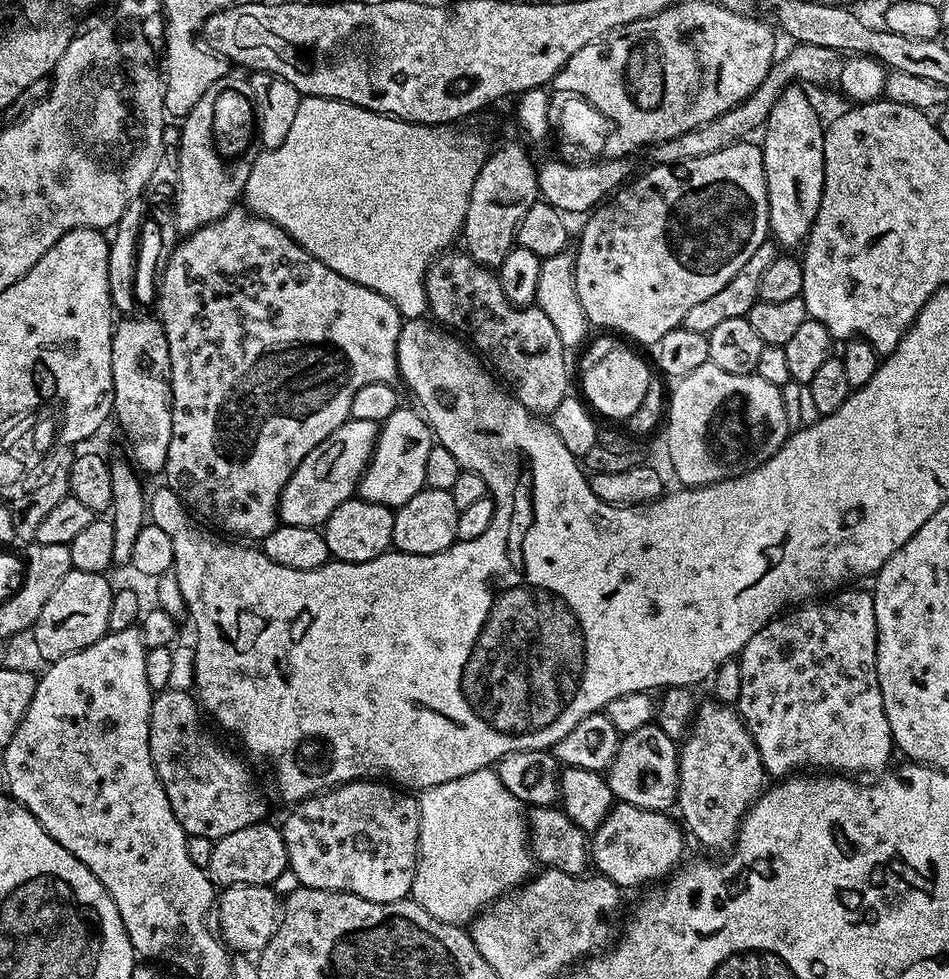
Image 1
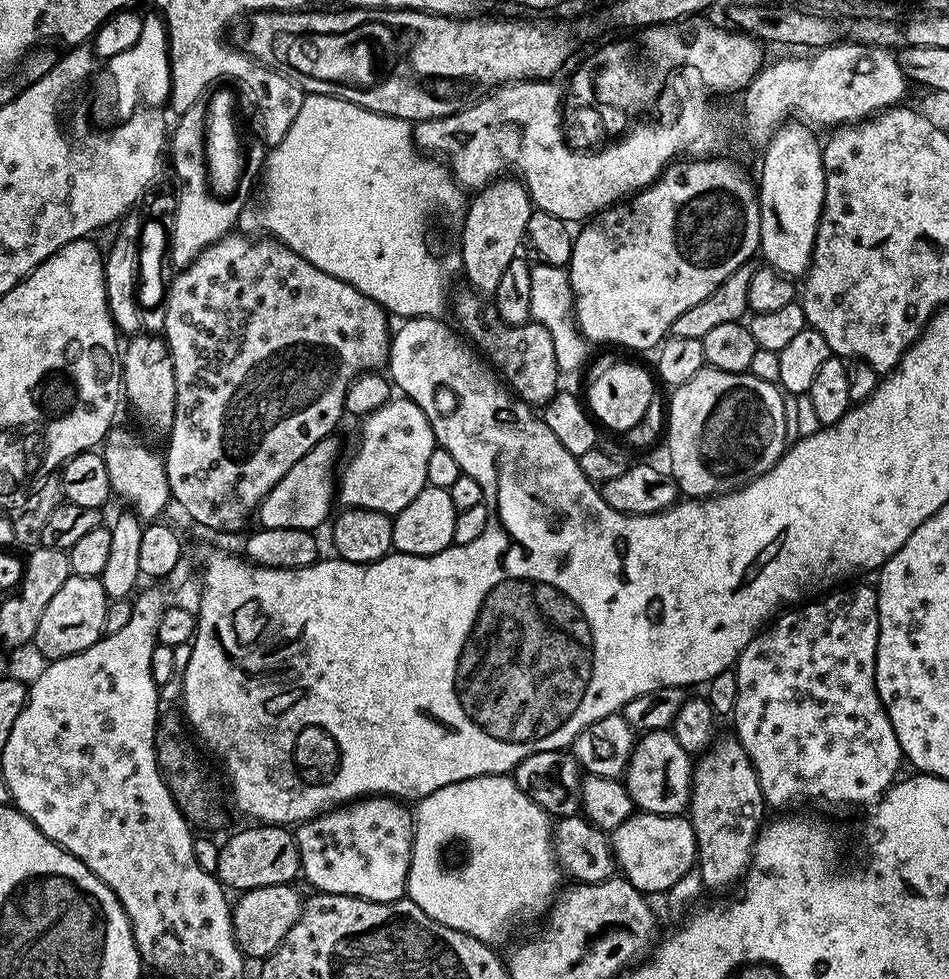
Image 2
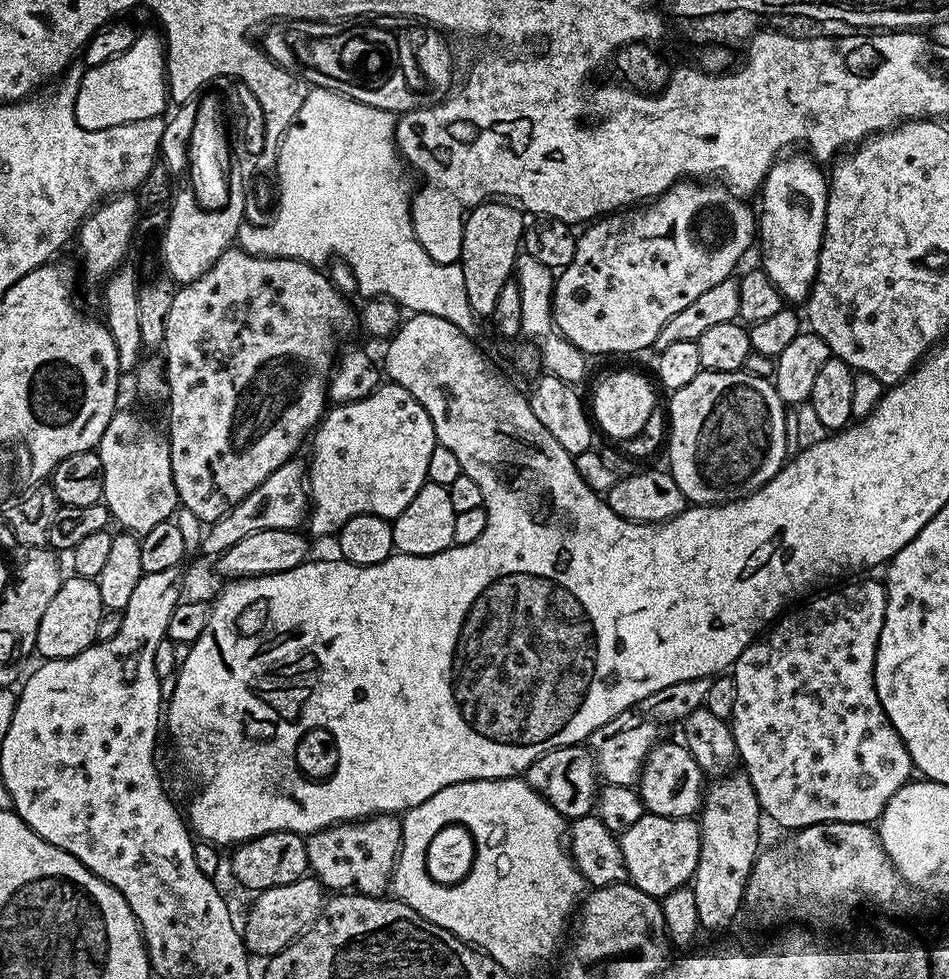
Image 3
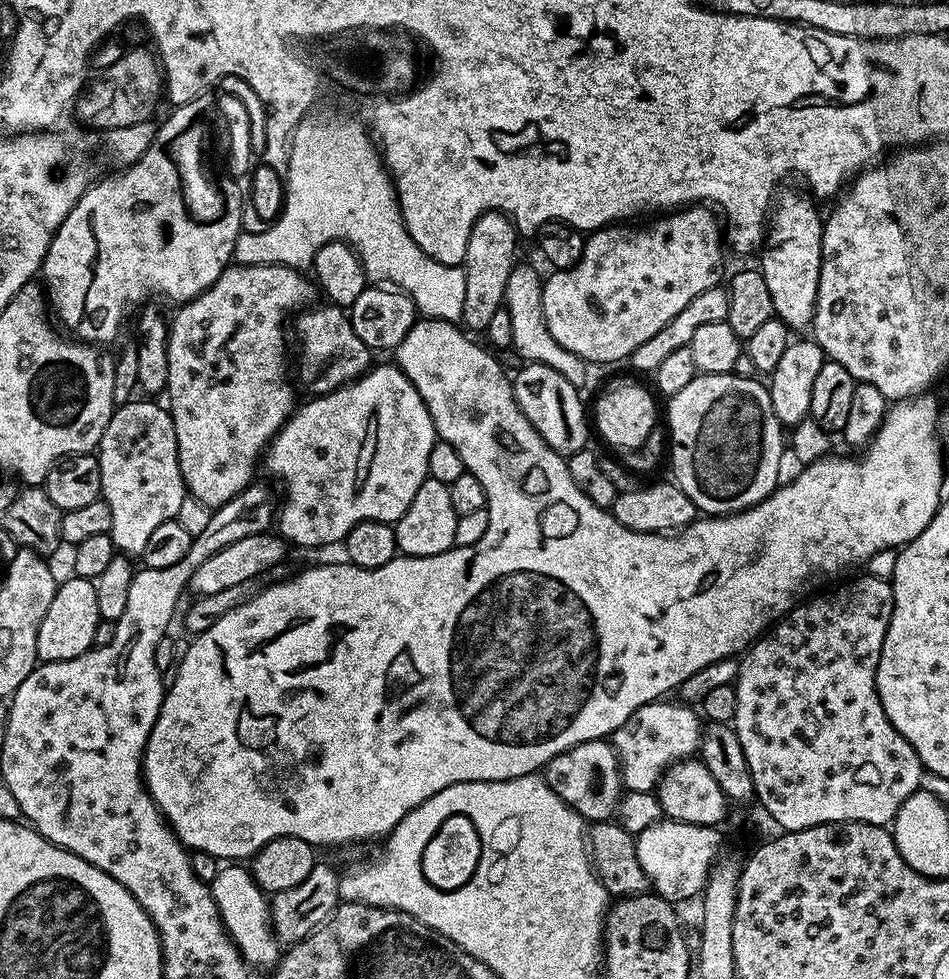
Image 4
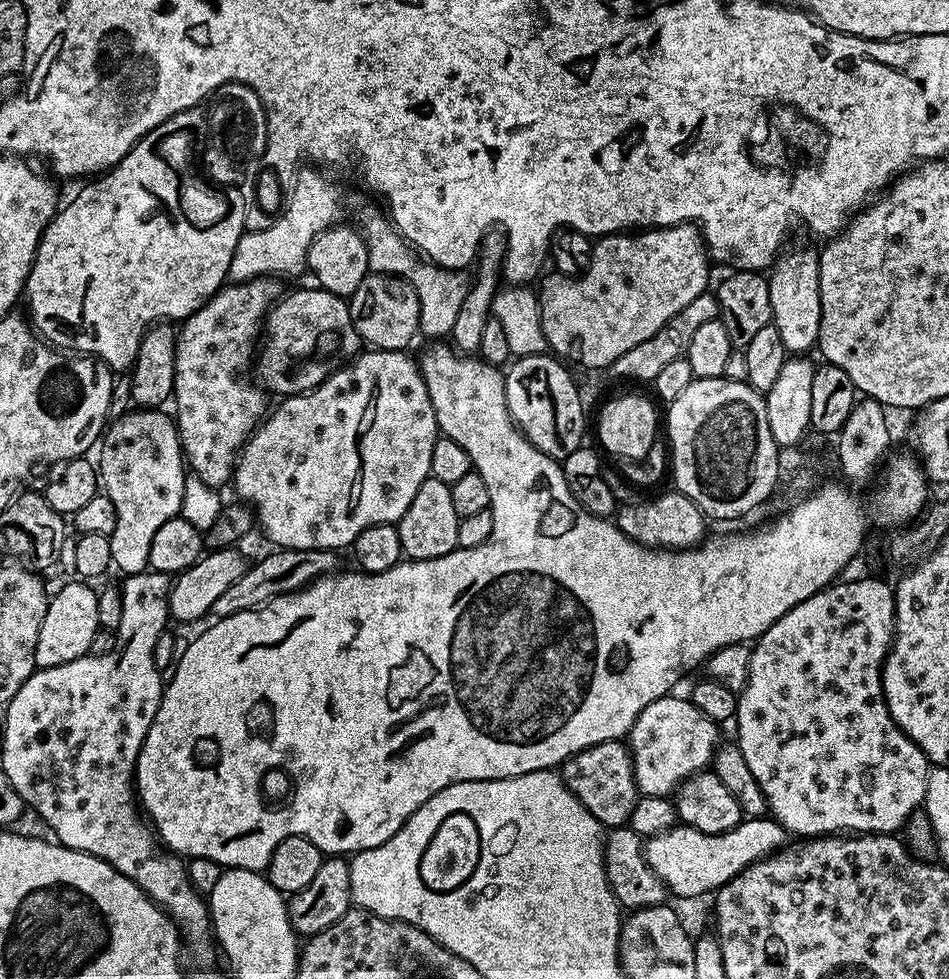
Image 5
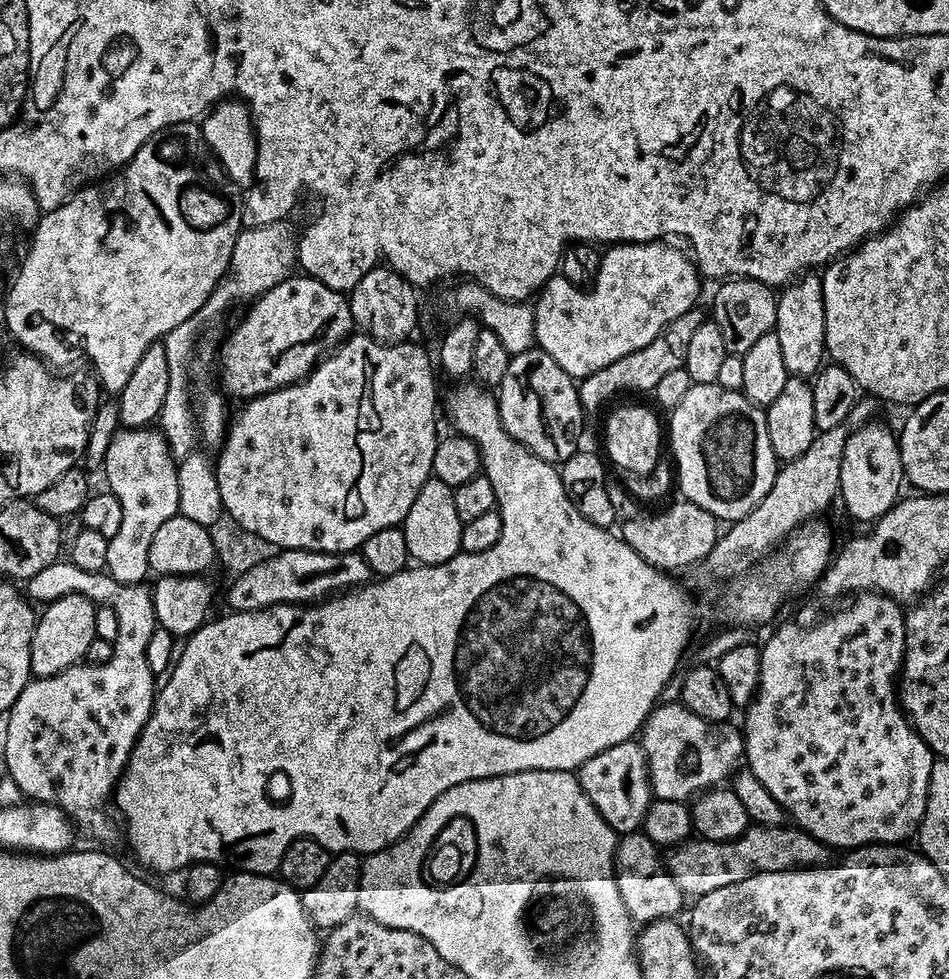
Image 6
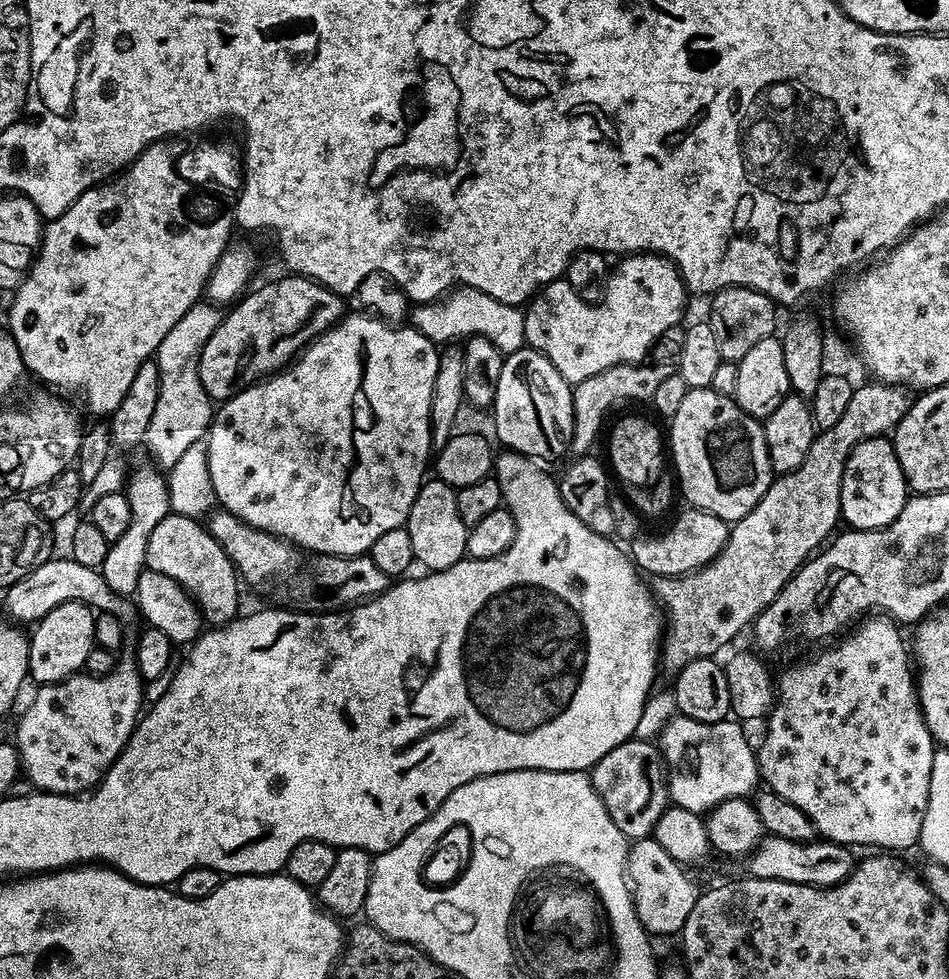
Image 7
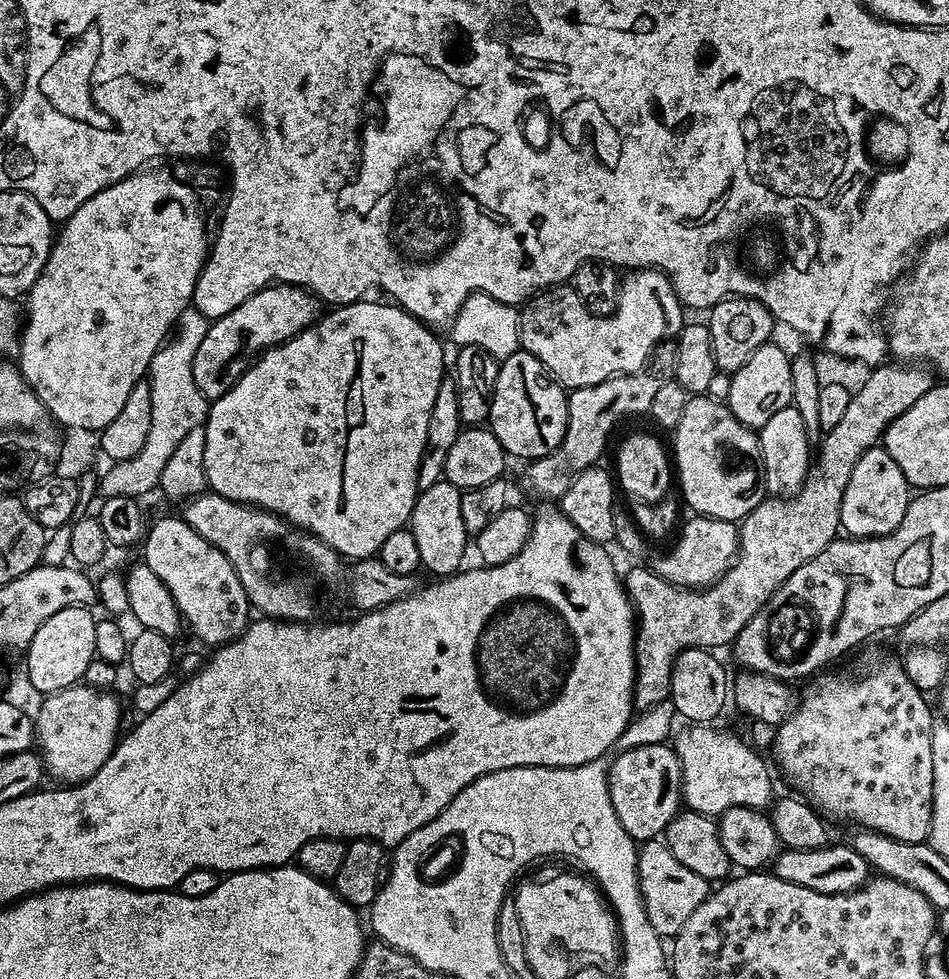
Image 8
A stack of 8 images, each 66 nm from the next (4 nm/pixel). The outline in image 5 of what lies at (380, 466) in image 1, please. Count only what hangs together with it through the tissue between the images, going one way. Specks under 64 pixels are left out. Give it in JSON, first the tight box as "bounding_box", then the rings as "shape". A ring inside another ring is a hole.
{"bounding_box":[234,350,438,552],"shape":[[[364,350],[360,355],[349,359],[347,363],[330,373],[317,388],[302,393],[301,396],[285,396],[280,404],[271,409],[264,419],[257,424],[251,436],[244,443],[243,450],[236,460],[234,485],[236,492],[245,505],[251,507],[255,523],[264,531],[266,539],[277,549],[293,548],[294,550],[322,550],[330,552],[355,545],[358,534],[370,526],[379,524],[396,524],[406,514],[410,502],[414,502],[414,494],[418,494],[418,486],[429,479],[430,454],[434,451],[434,442],[438,435],[434,406],[430,402],[430,394],[426,390],[426,382],[420,373],[419,363],[408,357],[407,351],[375,351]]]}

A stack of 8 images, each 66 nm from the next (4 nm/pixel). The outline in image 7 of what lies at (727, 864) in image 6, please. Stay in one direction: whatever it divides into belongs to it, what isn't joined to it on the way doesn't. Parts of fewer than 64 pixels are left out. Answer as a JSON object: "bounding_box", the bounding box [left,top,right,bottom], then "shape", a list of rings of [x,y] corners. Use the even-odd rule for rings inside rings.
{"bounding_box":[746,835,854,888],"shape":[[[765,835],[757,848],[747,857],[746,872],[748,876],[763,880],[781,880],[815,888],[832,888],[852,873],[854,867],[852,852],[851,847],[823,838],[806,842],[790,842],[790,838]]]}

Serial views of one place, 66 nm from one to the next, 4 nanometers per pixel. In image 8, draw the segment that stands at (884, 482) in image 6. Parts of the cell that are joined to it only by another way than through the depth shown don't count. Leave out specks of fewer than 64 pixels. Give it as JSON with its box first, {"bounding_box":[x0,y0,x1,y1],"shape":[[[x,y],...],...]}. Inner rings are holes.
{"bounding_box":[840,446,912,539],"shape":[[[882,446],[868,448],[855,463],[850,474],[846,491],[843,494],[840,511],[840,527],[855,539],[868,539],[871,536],[884,536],[894,531],[912,497],[912,487],[905,478],[894,458]]]}

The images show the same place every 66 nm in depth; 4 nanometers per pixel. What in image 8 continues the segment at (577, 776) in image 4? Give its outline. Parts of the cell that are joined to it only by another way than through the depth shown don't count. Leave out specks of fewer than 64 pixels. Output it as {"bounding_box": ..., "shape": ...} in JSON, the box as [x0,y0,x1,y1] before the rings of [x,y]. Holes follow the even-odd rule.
{"bounding_box":[608,743,682,843],"shape":[[[648,743],[617,754],[608,767],[608,789],[614,812],[632,840],[644,843],[657,839],[682,806],[681,763],[676,751],[667,743]]]}

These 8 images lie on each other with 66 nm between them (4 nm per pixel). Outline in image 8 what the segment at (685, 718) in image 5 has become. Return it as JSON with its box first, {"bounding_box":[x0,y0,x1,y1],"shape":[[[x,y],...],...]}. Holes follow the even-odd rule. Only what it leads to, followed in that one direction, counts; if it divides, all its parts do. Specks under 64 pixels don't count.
{"bounding_box":[674,724,773,818],"shape":[[[692,724],[674,740],[674,749],[681,763],[683,803],[703,816],[718,818],[734,806],[767,809],[773,803],[772,776],[764,760],[744,740],[732,732],[723,732],[708,724]]]}

